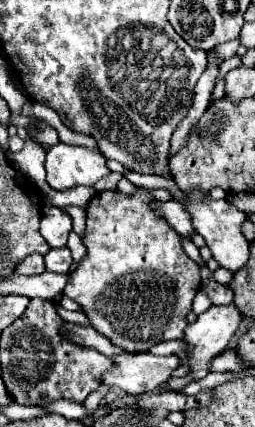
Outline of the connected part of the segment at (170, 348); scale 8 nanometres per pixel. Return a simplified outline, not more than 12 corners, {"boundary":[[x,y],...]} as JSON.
{"boundary":[[178,341],[158,343],[152,355],[184,355]]}

